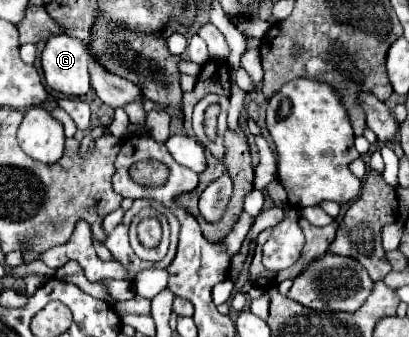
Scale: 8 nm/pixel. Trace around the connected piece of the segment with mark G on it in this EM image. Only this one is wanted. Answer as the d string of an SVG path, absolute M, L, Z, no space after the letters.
M68 34L52 36L42 52L46 84L66 96L84 96L90 90L88 60L82 40Z

